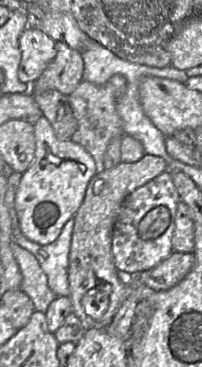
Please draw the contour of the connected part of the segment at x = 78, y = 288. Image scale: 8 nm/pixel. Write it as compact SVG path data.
M145 154L142 159L140 159L137 162L134 163L119 163L117 166L110 170L104 170L100 173L96 173L91 181L89 182L86 193L83 199L83 202L77 212L75 213L74 216L74 227L73 227L73 234L72 234L72 240L71 240L71 248L70 248L70 253L69 253L69 287L70 287L70 299L72 301L72 306L73 306L73 312L79 317L81 320L83 326L85 329L91 329L91 328L96 328L96 329L107 329L107 327L111 324L113 321L114 316L116 315L118 309L120 308L121 304L127 297L127 288L128 285L123 283L118 274L118 269L116 268L113 260L113 255L112 255L112 236L113 236L113 230L114 226L117 220L117 217L119 215L121 206L125 200L125 198L132 193L134 190L137 188L145 185L147 182L150 180L154 179L158 175L162 174L163 172L167 171L167 165L166 162L158 156L153 156L149 154Z

